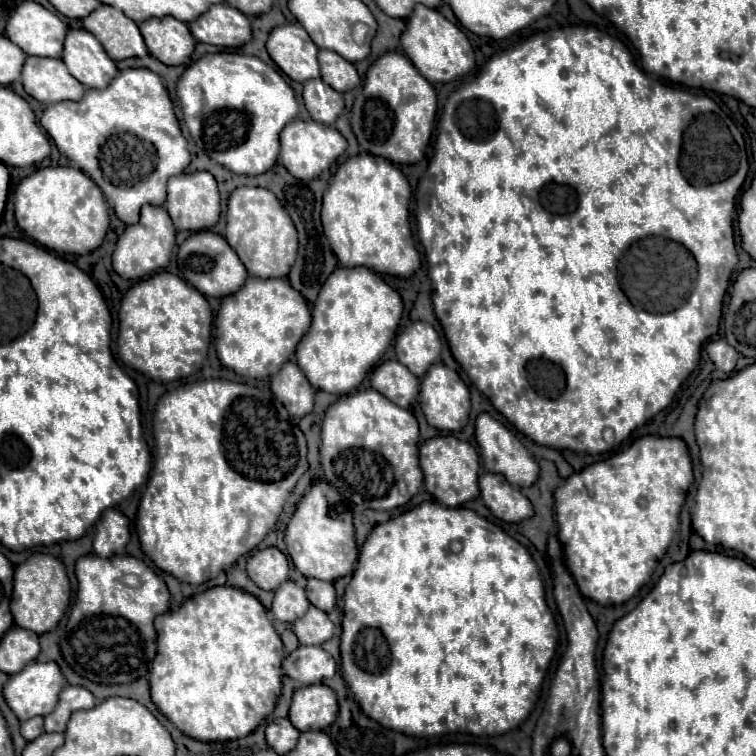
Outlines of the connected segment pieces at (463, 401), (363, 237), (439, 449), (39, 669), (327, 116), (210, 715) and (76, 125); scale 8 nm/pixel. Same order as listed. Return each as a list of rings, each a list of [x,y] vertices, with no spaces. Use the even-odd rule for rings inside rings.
[[[435,363],[435,367],[431,367],[427,375],[421,379],[419,403],[427,417],[427,423],[439,431],[461,431],[469,421],[469,411],[471,411],[469,389],[461,381],[461,377],[443,363]]]
[[[361,153],[347,159],[323,195],[321,223],[341,267],[371,267],[375,273],[411,277],[421,261],[410,226],[411,187],[401,169],[383,157]]]
[[[435,437],[419,447],[419,463],[425,475],[425,489],[445,507],[457,507],[479,495],[479,455],[467,441],[455,437]]]
[[[31,661],[23,671],[9,677],[9,681],[3,687],[3,697],[9,705],[9,709],[17,715],[17,719],[27,721],[35,715],[39,715],[39,717],[49,715],[59,701],[59,691],[63,689],[63,685],[65,685],[65,677],[61,675],[57,663]]]
[[[309,79],[303,85],[303,101],[305,107],[317,123],[335,123],[335,119],[343,113],[343,95],[331,89],[321,79]]]
[[[229,585],[207,589],[187,599],[177,611],[159,615],[155,631],[157,655],[149,669],[151,699],[181,733],[207,743],[235,741],[255,731],[273,713],[281,695],[283,643],[257,597]]]
[[[123,69],[105,89],[89,89],[85,97],[77,103],[61,101],[61,103],[49,105],[43,111],[39,123],[55,141],[59,153],[65,155],[69,161],[73,161],[83,173],[87,173],[95,181],[95,185],[103,191],[107,203],[113,207],[115,215],[125,225],[139,221],[139,209],[145,203],[163,205],[169,177],[181,175],[191,163],[187,139],[181,133],[169,93],[161,77],[149,69]],[[129,163],[139,163],[139,165],[143,163],[147,167],[147,173],[139,171],[139,177],[133,175],[137,169],[129,169]]]

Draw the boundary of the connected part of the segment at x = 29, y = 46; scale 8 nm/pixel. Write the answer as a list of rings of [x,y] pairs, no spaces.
[[[25,1],[9,17],[5,33],[27,55],[61,57],[67,25],[43,5]]]

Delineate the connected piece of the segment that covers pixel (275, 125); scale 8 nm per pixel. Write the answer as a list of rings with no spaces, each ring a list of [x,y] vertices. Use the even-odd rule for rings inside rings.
[[[243,53],[203,55],[181,75],[177,97],[195,145],[239,175],[269,171],[279,157],[279,131],[297,117],[297,101],[285,79],[261,59]]]

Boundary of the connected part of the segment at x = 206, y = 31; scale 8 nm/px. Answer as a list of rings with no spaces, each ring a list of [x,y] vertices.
[[[227,3],[213,5],[197,21],[189,23],[191,33],[197,41],[217,47],[243,47],[251,39],[249,19]]]

